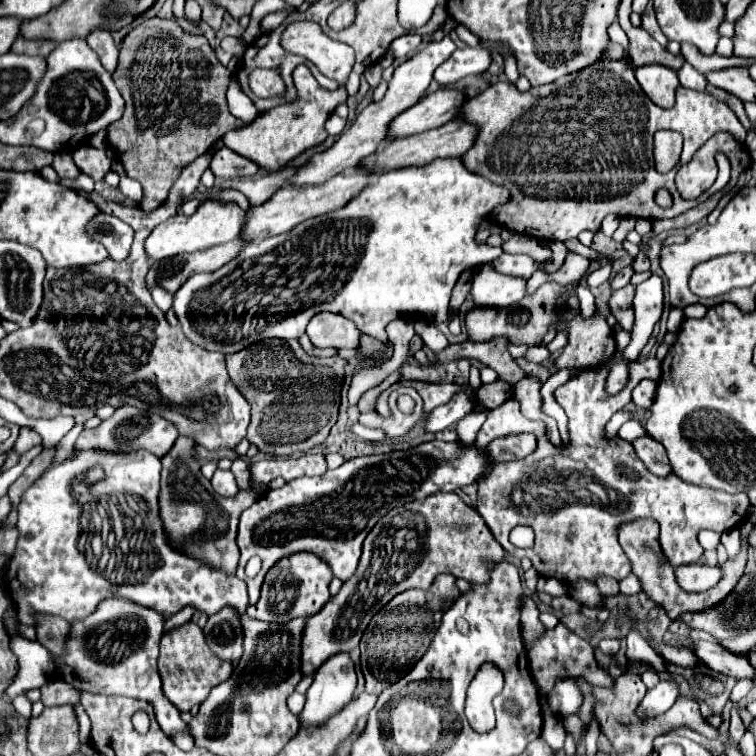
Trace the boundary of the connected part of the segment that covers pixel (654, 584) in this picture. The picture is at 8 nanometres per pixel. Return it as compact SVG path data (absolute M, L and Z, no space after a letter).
M639 519L639 521L631 521L631 523L623 523L619 527L619 543L621 543L623 551L627 553L627 557L631 559L631 563L633 563L633 573L639 577L643 593L649 599L653 599L655 603L663 605L665 613L671 619L679 619L679 615L685 613L685 611L703 611L703 607L711 607L711 603L719 603L719 599L723 599L723 595L727 595L727 591L731 591L731 587L735 587L739 575L743 575L743 569L745 569L745 561L747 561L747 541L745 541L745 537L751 533L751 529L753 529L751 521L745 521L740 526L741 553L733 561L727 559L725 563L721 563L721 573L723 573L721 581L715 587L711 587L703 593L687 593L677 585L675 575L673 575L673 567L669 567L663 559L663 553L659 553L659 543L657 543L659 525L653 519Z

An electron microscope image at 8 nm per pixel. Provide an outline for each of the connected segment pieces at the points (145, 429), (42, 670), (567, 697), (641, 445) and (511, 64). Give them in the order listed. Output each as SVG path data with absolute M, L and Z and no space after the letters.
M123 405L109 419L105 419L99 427L83 431L79 435L73 451L101 449L101 451L107 451L107 453L127 453L127 451L147 449L153 455L163 457L173 447L177 437L179 437L179 433L175 431L173 423L167 423L159 415L153 415L153 413L147 413L147 411L139 411L139 409L131 407L131 405Z
M10 636L10 649L18 658L19 670L13 683L7 687L7 695L15 699L27 689L41 687L51 679L51 657L49 651L37 640L21 636Z
M565 679L563 683L557 683L553 687L553 691L549 693L549 705L551 705L551 709L557 717L577 713L581 701L583 701L581 691L577 689L575 681L571 681L571 679Z
M645 435L645 437L635 439L633 447L635 447L639 459L645 463L647 471L651 471L653 475L659 475L659 477L665 477L665 475L671 473L667 451L659 441L655 441L649 435Z
M505 53L505 75L507 75L509 83L517 83L517 79L519 79L517 65L515 65L515 59L511 53Z

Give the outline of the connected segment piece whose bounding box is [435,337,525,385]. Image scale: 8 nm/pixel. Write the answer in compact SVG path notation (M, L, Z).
M495 337L483 343L473 343L467 339L463 343L451 343L447 349L435 353L435 357L441 363L459 361L459 359L475 359L483 365L489 365L499 375L501 381L515 385L519 379L525 377L525 371L517 365L517 361L511 357L507 347L509 347L507 337Z

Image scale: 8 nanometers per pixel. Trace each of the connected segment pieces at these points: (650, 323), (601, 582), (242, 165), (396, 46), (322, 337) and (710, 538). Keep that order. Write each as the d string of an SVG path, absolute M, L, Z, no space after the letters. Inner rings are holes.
M651 275L647 281L637 285L635 299L635 325L631 331L631 343L623 351L623 359L637 359L639 351L647 345L647 339L663 313L663 283L659 275Z
M599 577L599 579L597 579L597 587L599 587L599 591L601 591L605 597L609 597L609 595L619 595L619 581L615 581L615 579L611 579L611 577Z
M221 147L211 159L211 171L215 173L215 177L231 179L231 177L241 177L241 175L255 175L259 167L255 167L251 159L239 153L233 153L227 147Z
M407 33L399 39L395 39L389 47L388 53L397 59L406 59L417 47L421 45L421 35L417 33Z
M319 313L307 325L307 335L315 347L357 349L361 331L353 321L335 313Z
M701 531L699 543L701 543L703 549L717 549L717 545L721 543L721 535L715 533L715 531Z

